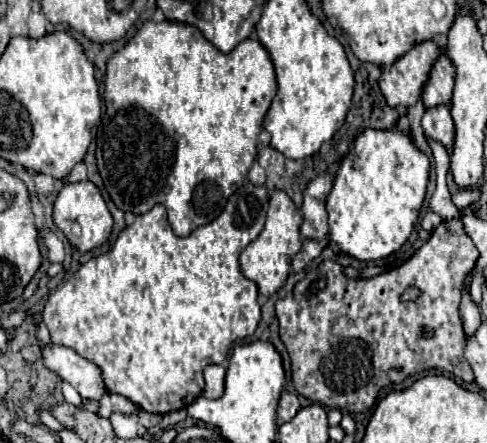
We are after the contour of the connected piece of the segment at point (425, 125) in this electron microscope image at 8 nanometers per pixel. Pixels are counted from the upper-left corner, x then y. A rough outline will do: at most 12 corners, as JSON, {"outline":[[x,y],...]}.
{"outline":[[446,105],[426,109],[428,139],[454,149],[454,121]]}

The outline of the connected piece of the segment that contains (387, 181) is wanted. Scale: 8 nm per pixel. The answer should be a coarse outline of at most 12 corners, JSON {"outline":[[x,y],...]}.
{"outline":[[362,131],[326,199],[330,241],[398,251],[430,161],[400,131]]}

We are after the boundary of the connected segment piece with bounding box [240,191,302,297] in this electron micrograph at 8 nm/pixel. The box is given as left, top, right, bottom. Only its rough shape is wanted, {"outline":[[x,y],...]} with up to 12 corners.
{"outline":[[284,191],[270,197],[242,273],[270,297],[302,247],[302,215]]}

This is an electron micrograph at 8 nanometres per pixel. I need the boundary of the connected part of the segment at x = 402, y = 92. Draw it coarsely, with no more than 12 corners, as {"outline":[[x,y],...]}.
{"outline":[[434,41],[414,45],[384,69],[380,89],[390,107],[420,99],[438,59]]}

